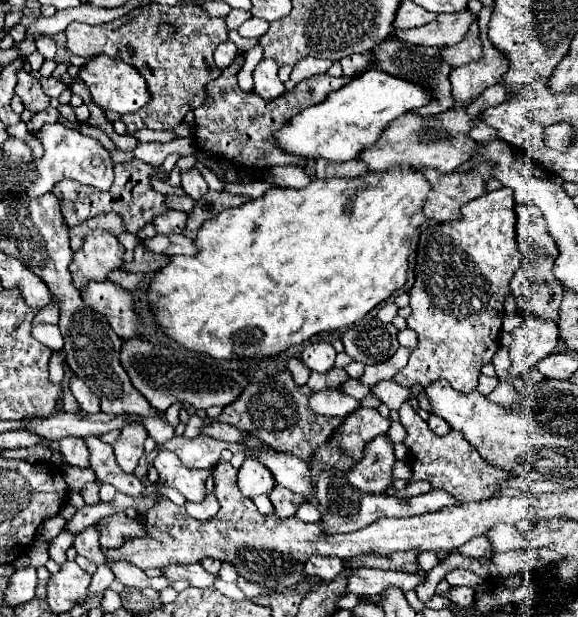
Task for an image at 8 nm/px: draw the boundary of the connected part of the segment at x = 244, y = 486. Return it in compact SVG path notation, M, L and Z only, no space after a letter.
M245 458L243 466L239 468L239 474L237 474L237 486L243 496L253 498L257 494L269 494L273 490L275 482L273 482L273 476L269 474L269 470L265 470L265 466L261 462L255 462L253 458Z

